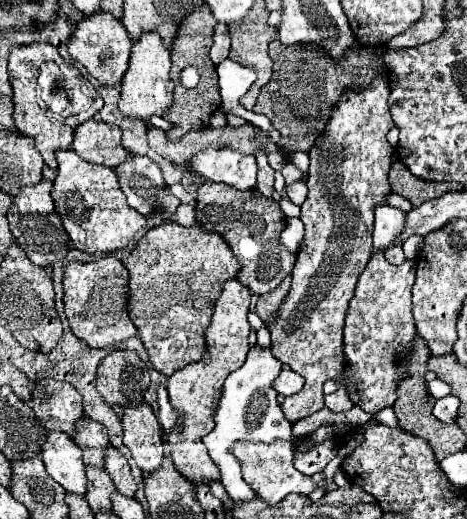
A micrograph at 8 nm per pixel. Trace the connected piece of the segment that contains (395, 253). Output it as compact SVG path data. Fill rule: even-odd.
M397 245L389 247L389 249L385 251L385 257L387 257L387 261L389 261L391 265L401 265L401 263L405 263L405 261L407 261L407 259L405 259L405 255L403 255L403 249L401 249L401 247L397 247Z

